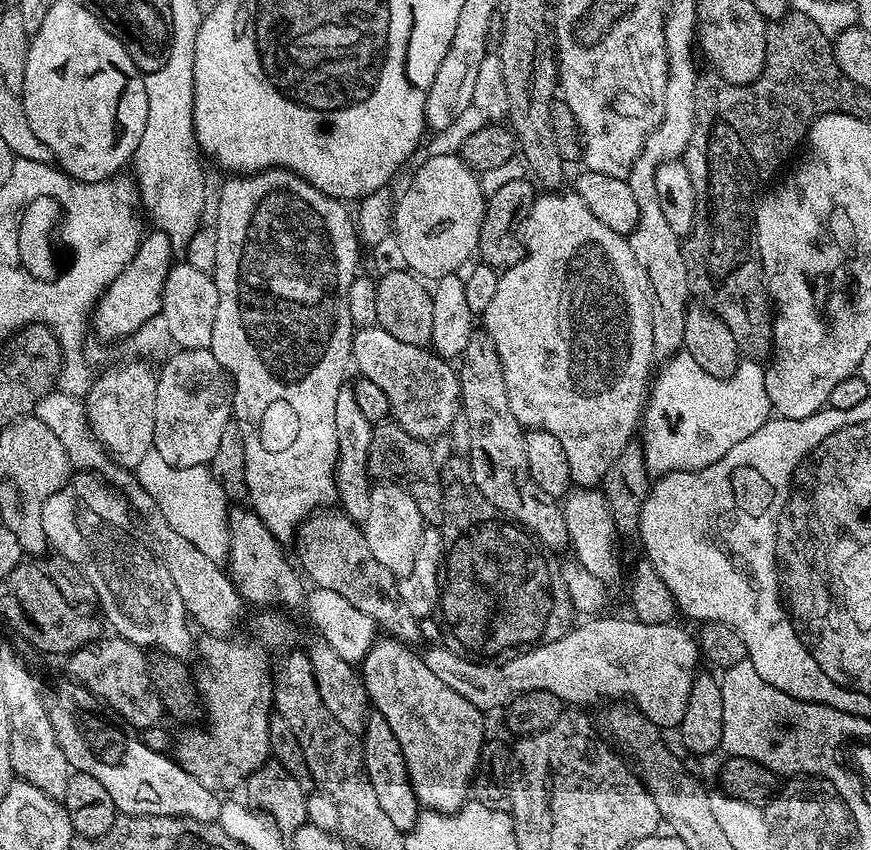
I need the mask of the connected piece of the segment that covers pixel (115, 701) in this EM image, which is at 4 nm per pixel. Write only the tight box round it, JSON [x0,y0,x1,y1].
[67,638,165,729]

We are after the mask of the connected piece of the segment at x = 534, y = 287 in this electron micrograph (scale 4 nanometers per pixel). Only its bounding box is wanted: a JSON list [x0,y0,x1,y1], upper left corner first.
[482,190,654,489]

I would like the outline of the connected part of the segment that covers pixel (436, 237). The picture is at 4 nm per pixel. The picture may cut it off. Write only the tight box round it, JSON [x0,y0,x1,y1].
[394,155,486,282]

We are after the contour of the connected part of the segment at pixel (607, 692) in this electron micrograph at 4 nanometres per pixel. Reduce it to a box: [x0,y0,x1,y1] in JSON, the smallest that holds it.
[422,616,702,730]

